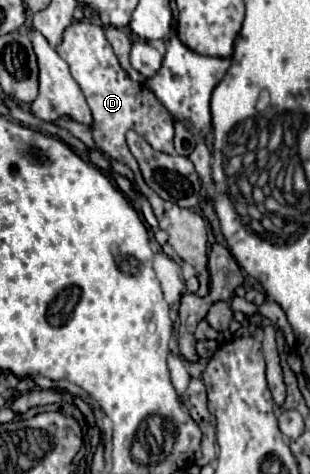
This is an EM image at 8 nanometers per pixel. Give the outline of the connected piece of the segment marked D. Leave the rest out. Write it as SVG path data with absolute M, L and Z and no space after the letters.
M80 20L76 24L72 24L66 32L64 32L64 42L60 44L60 48L56 48L56 52L60 54L60 58L64 58L70 66L70 72L74 76L74 80L80 84L86 102L92 110L94 116L94 126L92 126L92 136L94 142L98 144L98 148L102 148L102 152L110 154L112 158L124 162L126 166L132 168L136 182L142 190L142 194L150 200L154 214L162 214L164 212L164 200L160 200L160 196L156 196L152 190L148 190L148 186L142 180L142 174L138 170L138 164L134 162L128 146L126 146L126 138L124 134L128 130L138 132L140 136L146 138L148 144L152 144L154 150L166 152L166 154L174 154L174 126L172 126L172 116L170 112L160 104L160 100L154 96L154 92L140 84L134 82L124 68L118 64L118 58L110 46L110 42L106 40L106 34L102 30L102 26L88 22L88 20Z

